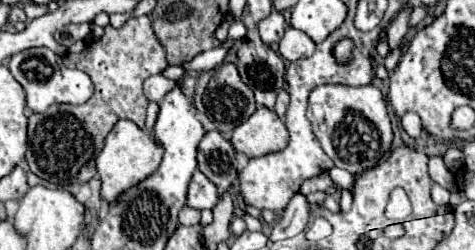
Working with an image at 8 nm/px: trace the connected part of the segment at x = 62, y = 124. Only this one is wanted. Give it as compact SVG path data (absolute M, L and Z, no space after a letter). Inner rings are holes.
M139 16L129 18L121 28L105 26L99 40L91 42L79 54L67 54L63 62L89 74L95 92L85 104L55 104L41 114L29 114L29 150L25 160L39 178L69 186L89 182L95 176L95 160L117 120L129 118L135 120L139 128L145 126L147 98L141 86L145 78L161 74L167 68L167 60L161 42L153 34L151 18Z

